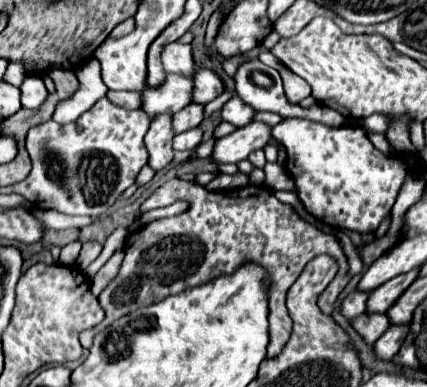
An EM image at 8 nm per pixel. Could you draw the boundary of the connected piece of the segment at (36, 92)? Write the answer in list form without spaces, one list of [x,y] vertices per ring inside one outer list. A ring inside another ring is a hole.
[[[29,76],[21,86],[21,106],[23,108],[39,108],[43,104],[43,100],[47,98],[47,90],[45,84],[39,76]]]

